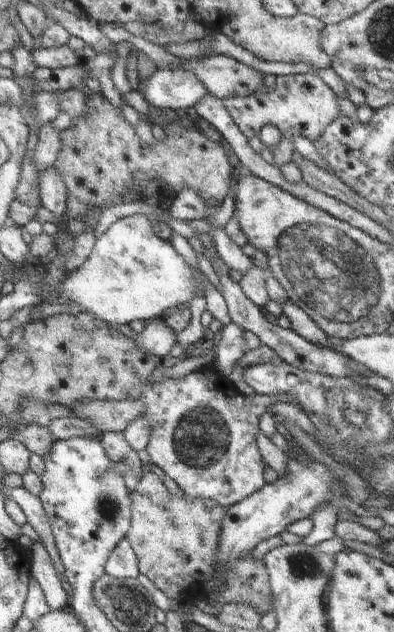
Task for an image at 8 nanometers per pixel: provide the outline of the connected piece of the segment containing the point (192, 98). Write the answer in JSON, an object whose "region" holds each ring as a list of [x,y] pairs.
{"region":[[[180,68],[157,69],[147,80],[138,82],[137,90],[152,106],[175,111],[193,108],[209,94],[194,72]]]}

